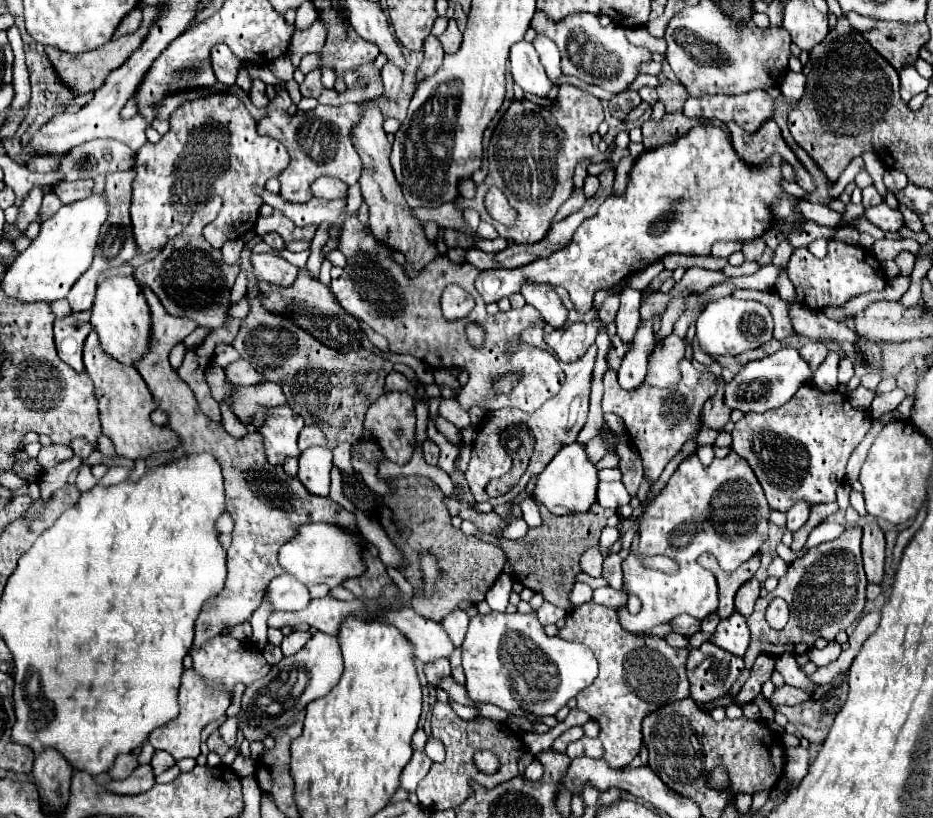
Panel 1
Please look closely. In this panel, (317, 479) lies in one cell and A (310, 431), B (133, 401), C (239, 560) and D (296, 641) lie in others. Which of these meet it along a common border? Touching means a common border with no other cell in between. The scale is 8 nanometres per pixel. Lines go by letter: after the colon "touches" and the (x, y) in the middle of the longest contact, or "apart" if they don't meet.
A: touches (311, 446)
B: apart
C: touches (308, 489)
D: apart

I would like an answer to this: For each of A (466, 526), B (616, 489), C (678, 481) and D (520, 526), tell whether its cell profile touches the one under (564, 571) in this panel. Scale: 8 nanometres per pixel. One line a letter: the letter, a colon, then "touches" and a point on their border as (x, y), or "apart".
A: touches (483, 531)
B: touches (605, 507)
C: apart
D: touches (514, 539)

